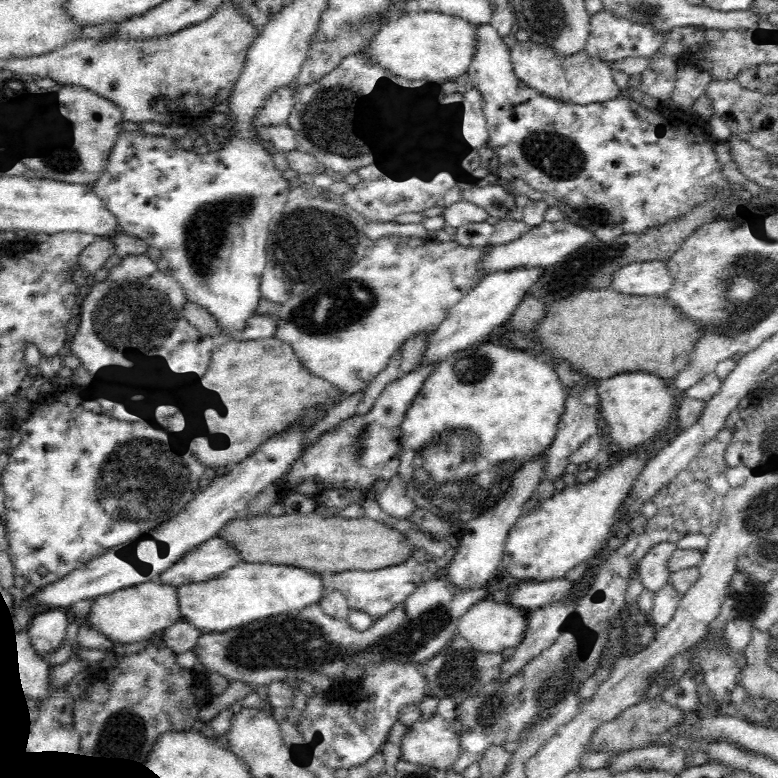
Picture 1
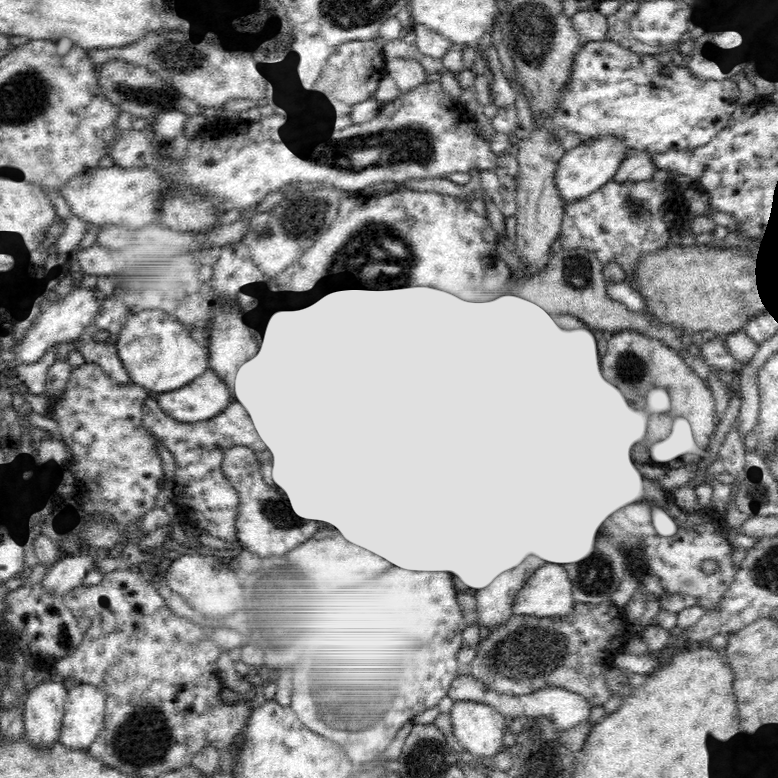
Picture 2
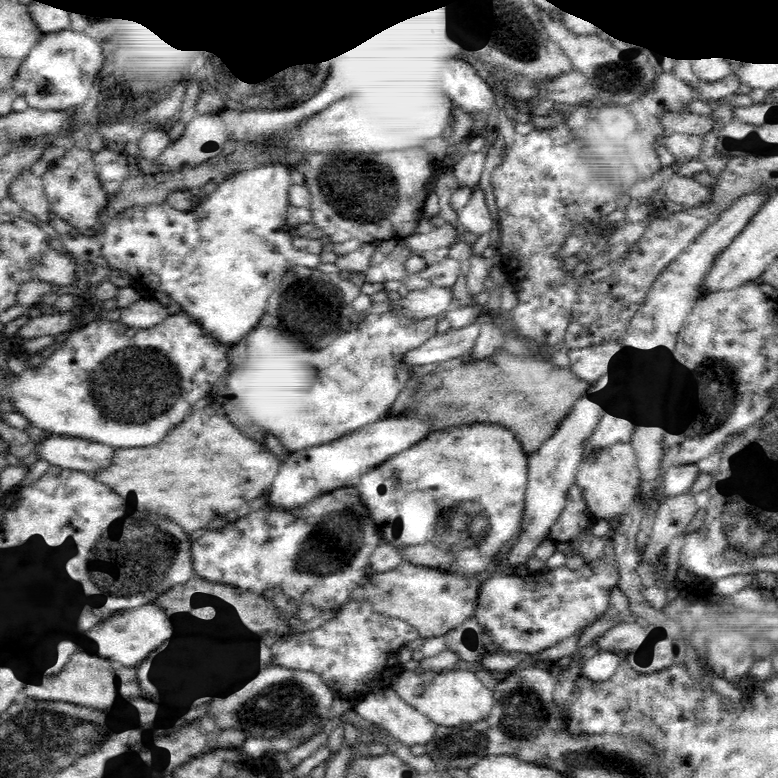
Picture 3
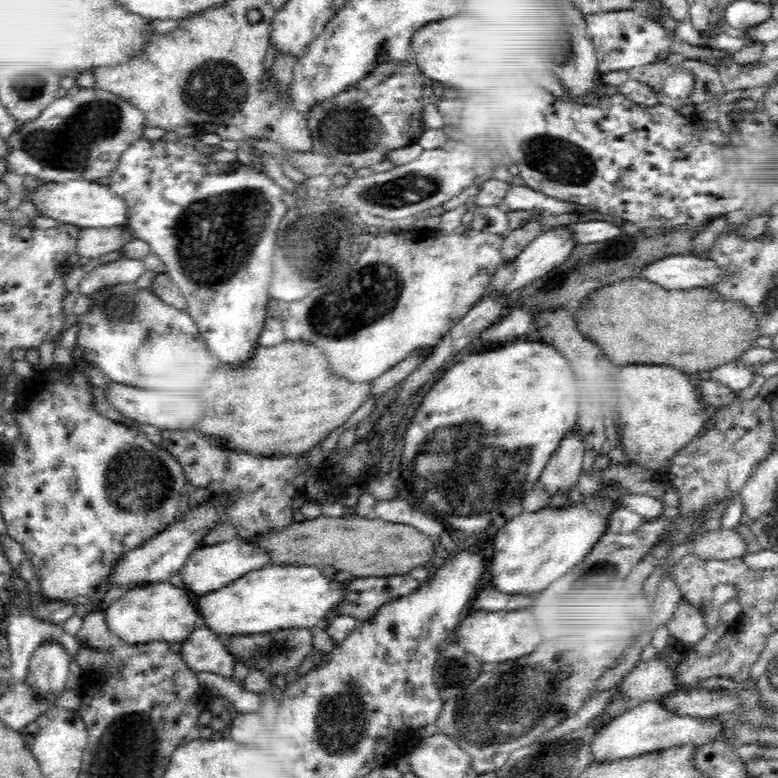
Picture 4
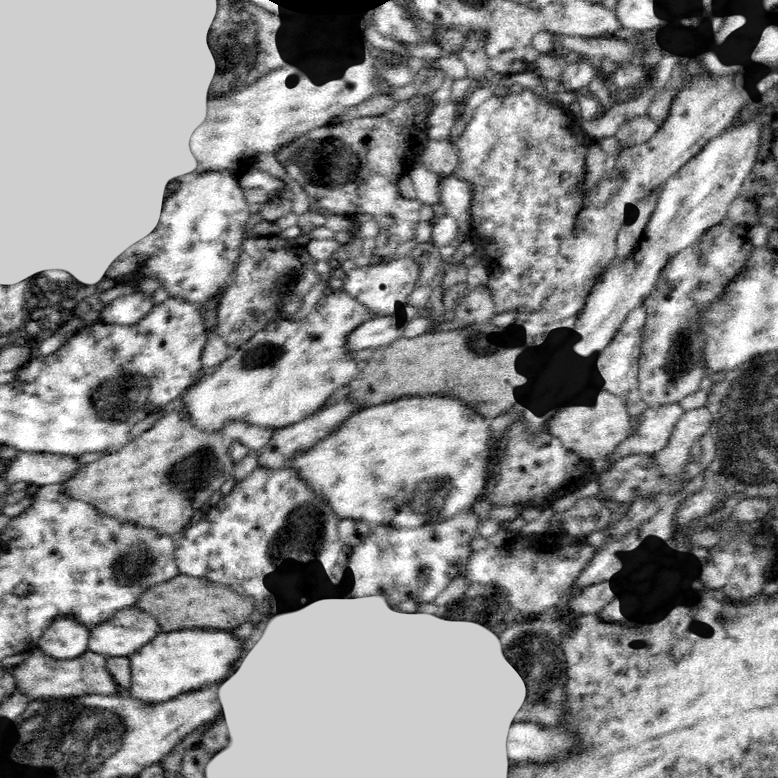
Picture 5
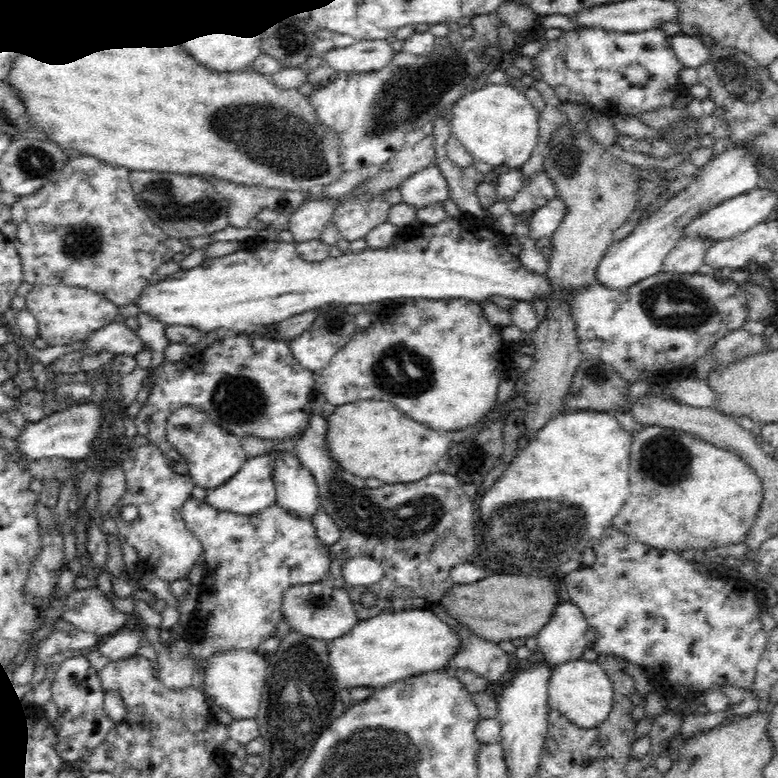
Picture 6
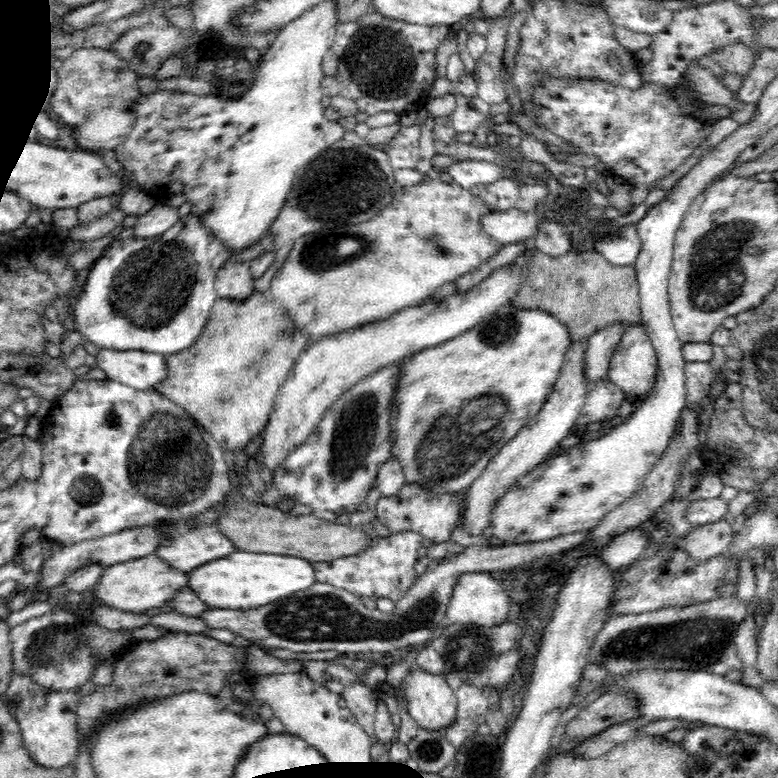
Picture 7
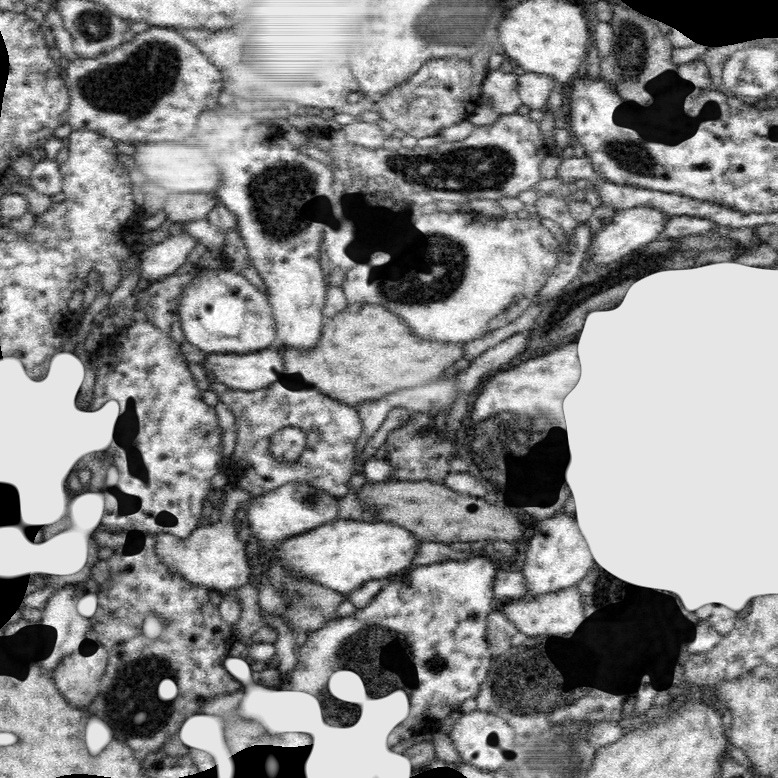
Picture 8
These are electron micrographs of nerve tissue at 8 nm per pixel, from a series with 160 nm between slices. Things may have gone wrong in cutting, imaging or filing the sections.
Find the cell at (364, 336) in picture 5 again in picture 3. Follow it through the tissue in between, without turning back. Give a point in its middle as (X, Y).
(439, 350)

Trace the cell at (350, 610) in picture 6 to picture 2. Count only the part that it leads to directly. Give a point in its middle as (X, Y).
(271, 523)

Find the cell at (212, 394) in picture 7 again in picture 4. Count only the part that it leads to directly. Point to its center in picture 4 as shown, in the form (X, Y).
(283, 401)

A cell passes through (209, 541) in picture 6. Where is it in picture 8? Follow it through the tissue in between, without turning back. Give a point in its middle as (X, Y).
(333, 428)

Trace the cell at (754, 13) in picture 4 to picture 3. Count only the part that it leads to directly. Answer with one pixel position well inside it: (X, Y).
(711, 65)

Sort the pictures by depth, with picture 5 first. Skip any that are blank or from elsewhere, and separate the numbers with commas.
5, 3, 7, 1, 4, 8, 2, 6

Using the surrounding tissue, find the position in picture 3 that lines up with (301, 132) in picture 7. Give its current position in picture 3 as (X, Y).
(267, 254)

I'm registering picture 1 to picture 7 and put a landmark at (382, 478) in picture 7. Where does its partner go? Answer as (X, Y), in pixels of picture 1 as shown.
(386, 492)

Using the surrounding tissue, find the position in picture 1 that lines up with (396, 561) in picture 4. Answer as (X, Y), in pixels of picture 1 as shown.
(403, 554)

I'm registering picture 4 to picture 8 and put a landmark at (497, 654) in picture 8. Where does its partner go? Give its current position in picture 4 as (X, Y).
(461, 681)

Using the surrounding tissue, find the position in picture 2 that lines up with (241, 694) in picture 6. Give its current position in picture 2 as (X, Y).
(223, 600)

